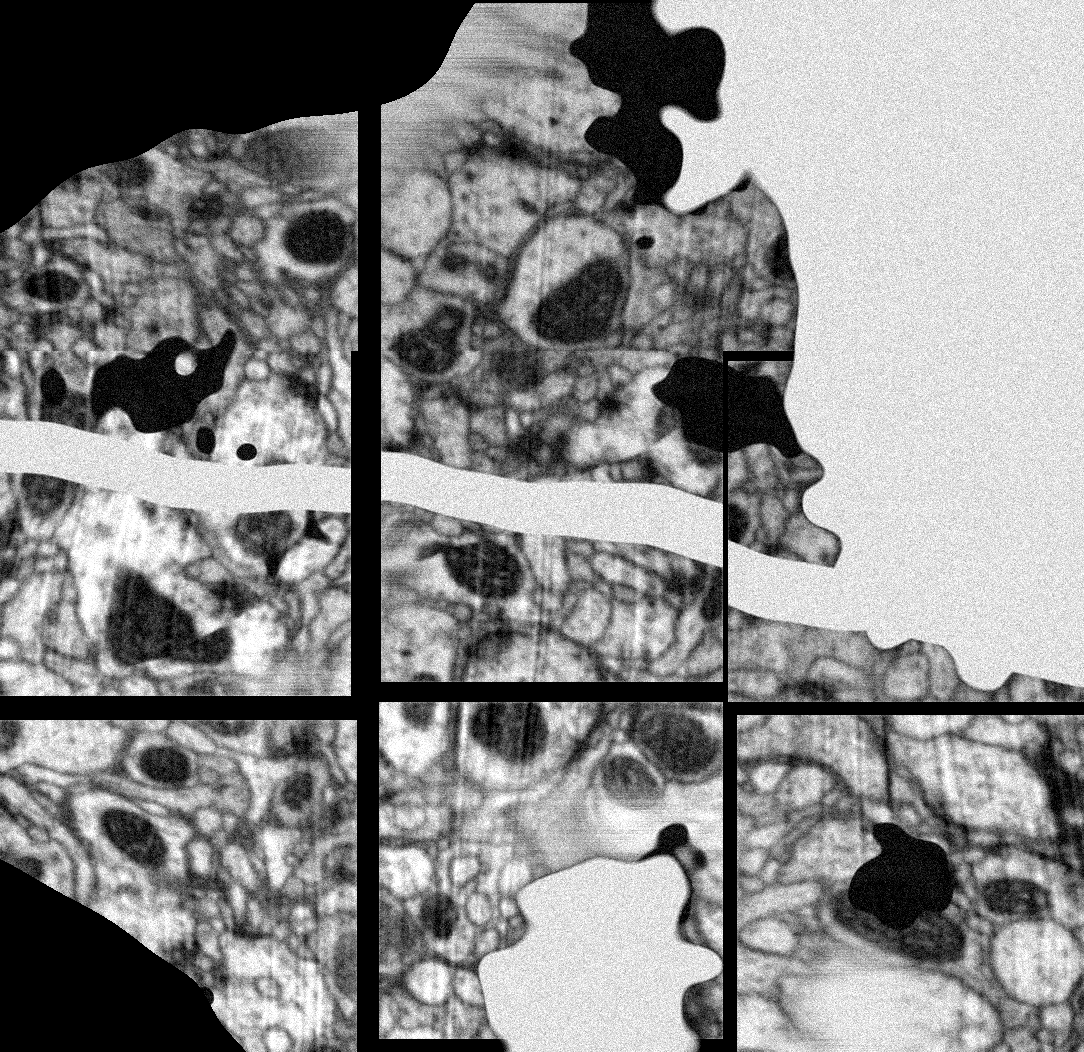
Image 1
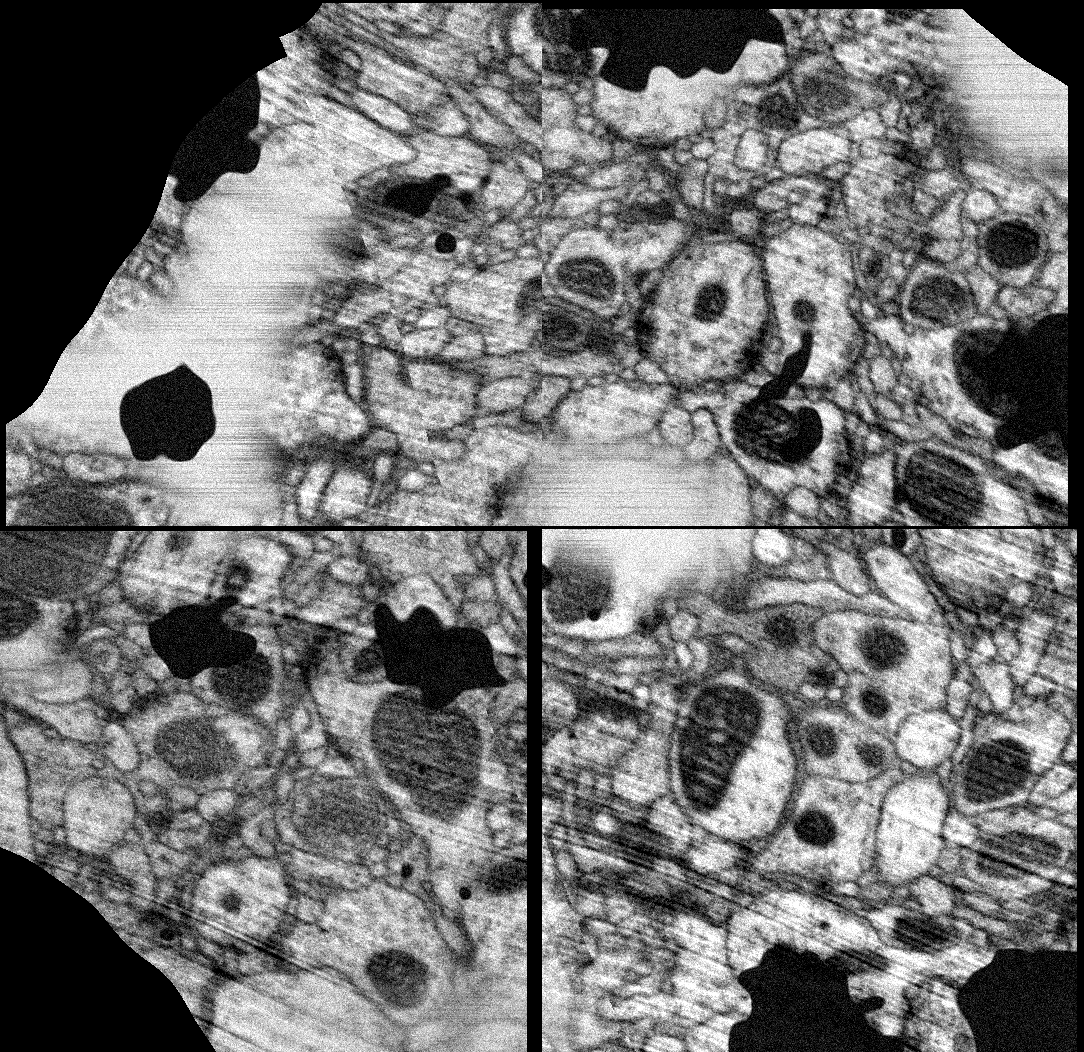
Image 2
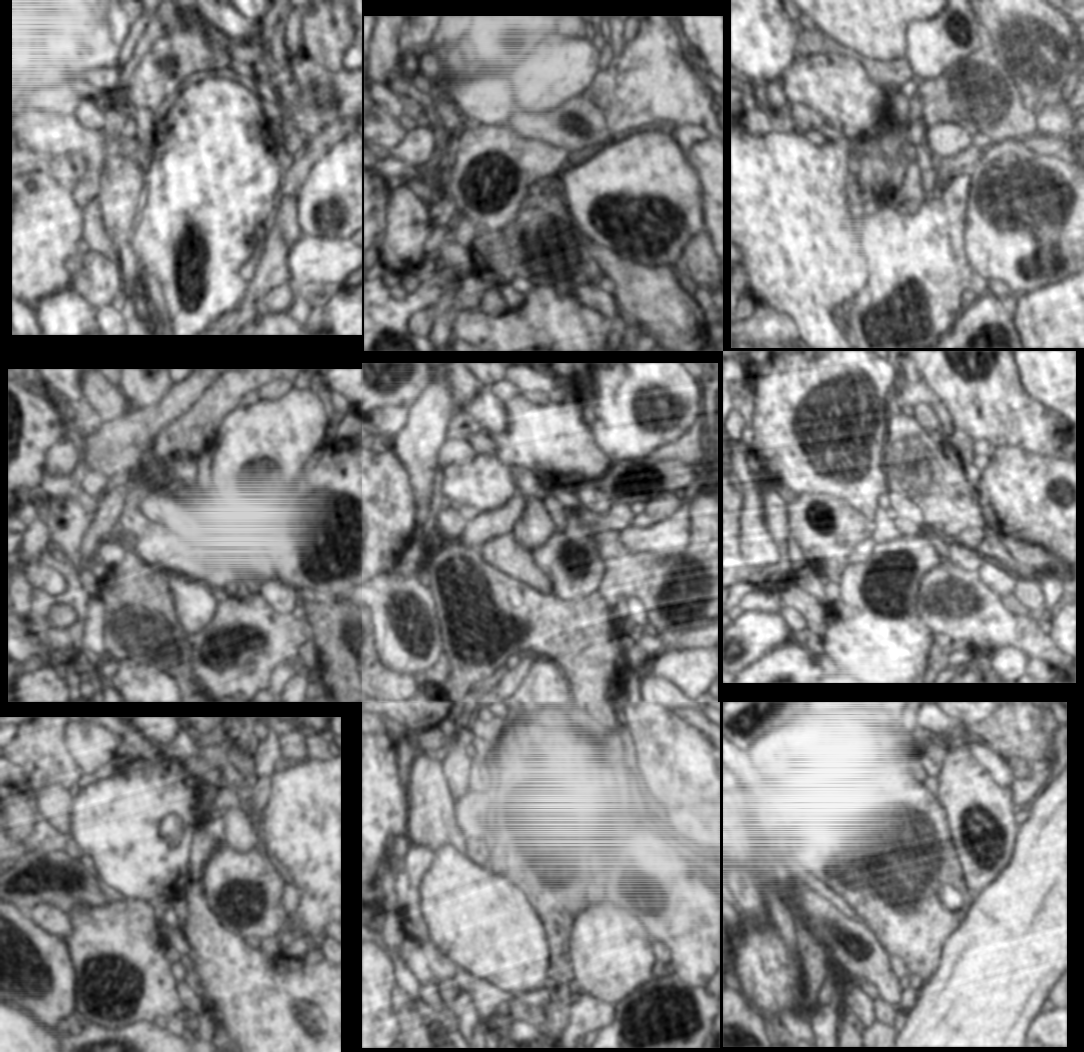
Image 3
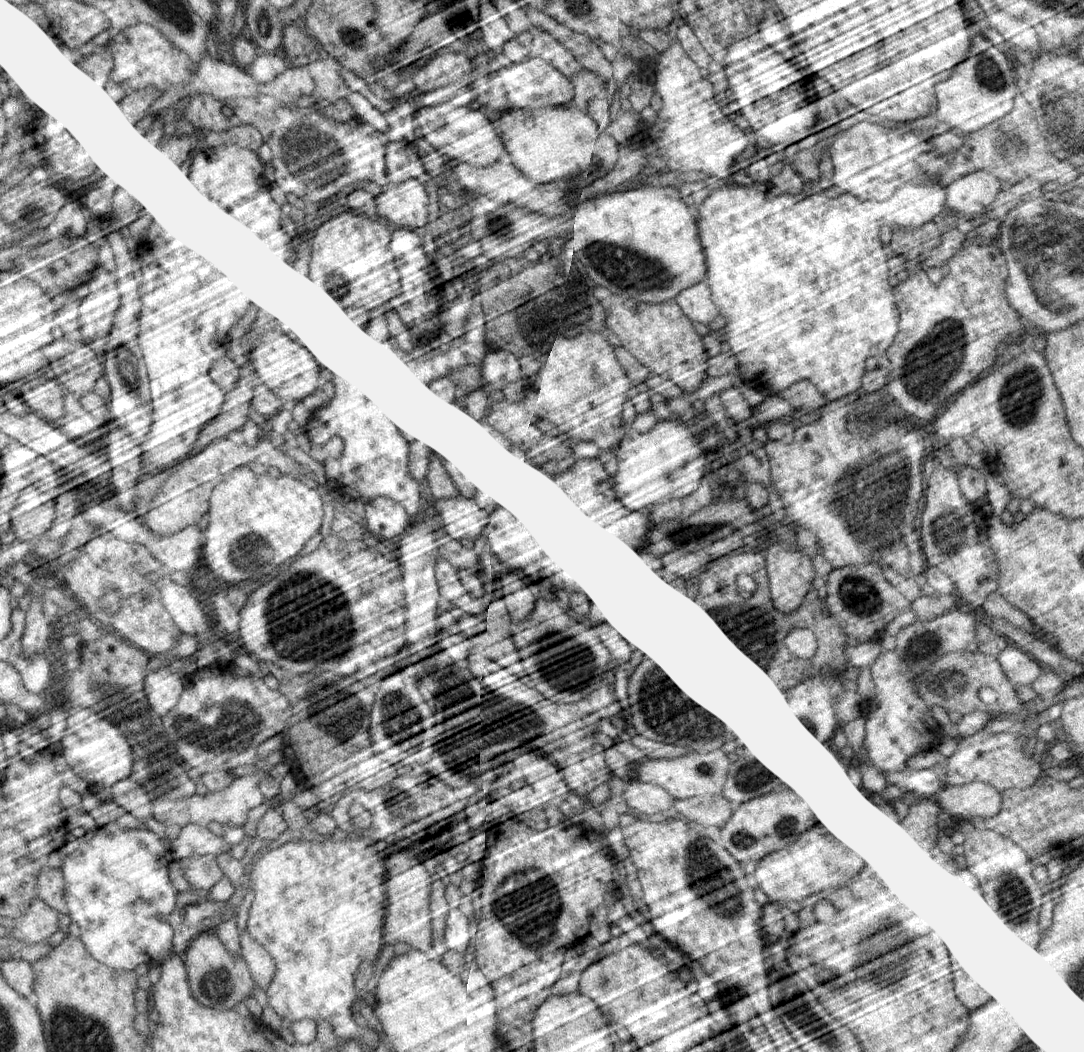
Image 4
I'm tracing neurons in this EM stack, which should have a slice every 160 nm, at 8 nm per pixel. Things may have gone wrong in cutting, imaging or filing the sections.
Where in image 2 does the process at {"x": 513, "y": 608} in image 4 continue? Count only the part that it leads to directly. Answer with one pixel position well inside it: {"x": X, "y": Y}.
{"x": 546, "y": 391}

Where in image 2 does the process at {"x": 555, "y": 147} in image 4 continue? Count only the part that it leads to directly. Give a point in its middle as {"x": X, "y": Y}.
{"x": 908, "y": 839}

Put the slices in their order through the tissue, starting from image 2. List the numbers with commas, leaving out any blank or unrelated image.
2, 1, 3, 4

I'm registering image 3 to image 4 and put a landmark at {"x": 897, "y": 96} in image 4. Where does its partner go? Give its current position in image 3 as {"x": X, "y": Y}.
{"x": 869, "y": 33}

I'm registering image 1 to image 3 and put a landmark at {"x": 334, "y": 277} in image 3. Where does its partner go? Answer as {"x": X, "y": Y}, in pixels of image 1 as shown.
{"x": 318, "y": 564}

